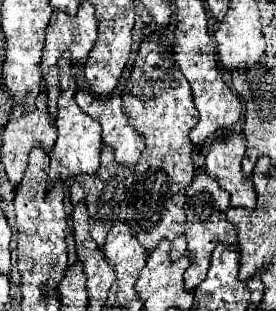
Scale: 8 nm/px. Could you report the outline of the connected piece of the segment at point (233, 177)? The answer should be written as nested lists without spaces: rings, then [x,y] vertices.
[[[241,133],[225,139],[215,139],[205,161],[205,171],[211,179],[215,179],[221,185],[221,189],[229,193],[232,207],[252,210],[257,203],[257,194],[253,183],[241,173],[245,147],[247,141]]]

